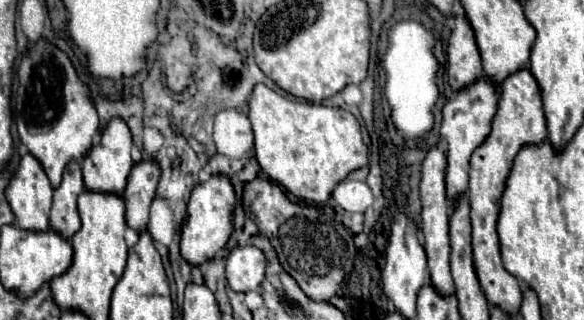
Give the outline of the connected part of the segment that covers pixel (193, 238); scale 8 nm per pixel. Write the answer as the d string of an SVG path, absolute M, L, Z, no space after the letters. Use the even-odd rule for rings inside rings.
M213 175L209 181L199 183L193 189L181 235L181 255L187 263L191 265L207 263L215 257L219 249L225 247L233 232L233 209L235 209L235 191L227 177Z

